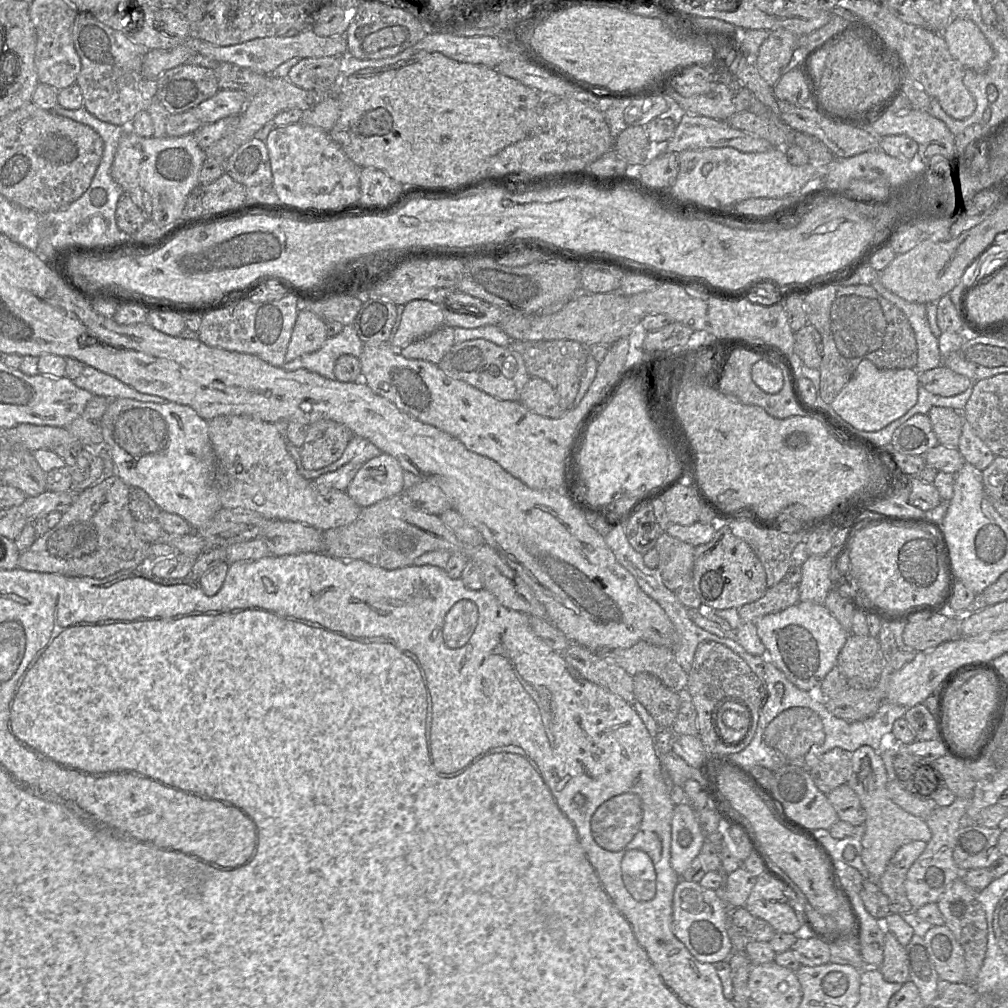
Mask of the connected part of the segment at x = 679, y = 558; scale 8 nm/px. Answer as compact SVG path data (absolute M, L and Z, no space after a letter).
M663 532L654 548L659 555L656 569L663 584L688 609L698 609L702 603L693 585L695 547Z

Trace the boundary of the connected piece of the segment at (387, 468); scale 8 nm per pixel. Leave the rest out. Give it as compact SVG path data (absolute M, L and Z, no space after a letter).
M382 452L359 468L345 491L361 508L370 506L401 494L404 491L403 473L398 460Z

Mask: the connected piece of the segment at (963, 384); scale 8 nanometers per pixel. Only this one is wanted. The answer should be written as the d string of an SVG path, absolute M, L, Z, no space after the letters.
M943 365L919 372L919 385L928 392L942 397L961 394L974 383L968 377L957 374Z

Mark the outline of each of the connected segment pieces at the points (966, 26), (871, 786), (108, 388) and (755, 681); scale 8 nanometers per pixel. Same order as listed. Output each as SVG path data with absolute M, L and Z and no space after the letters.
M953 19L943 32L950 54L965 69L985 72L994 52L981 30L971 20Z
M863 745L851 753L851 772L847 784L858 795L866 812L861 856L869 873L868 878L880 878L890 859L902 845L915 840L928 842L931 839L931 830L926 820L896 804L889 795L887 782L885 765L877 750Z
M85 365L82 373L73 383L93 395L103 396L108 399L130 398L142 402L166 403L167 400L145 393L141 393L121 382L114 376L101 372L91 366Z
M704 641L698 644L687 690L697 712L697 736L707 752L734 754L751 742L764 703L764 686L749 665L723 644Z

